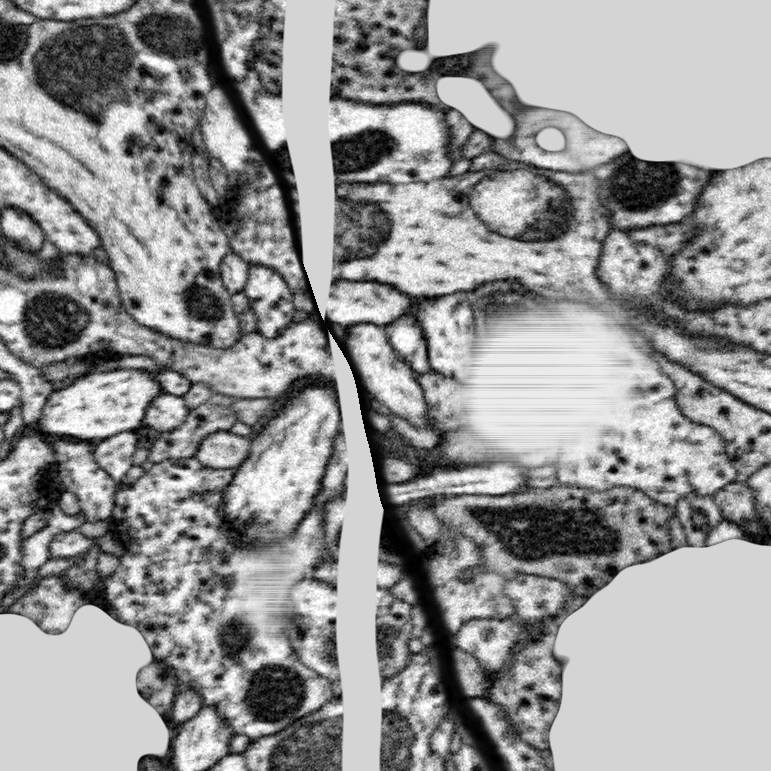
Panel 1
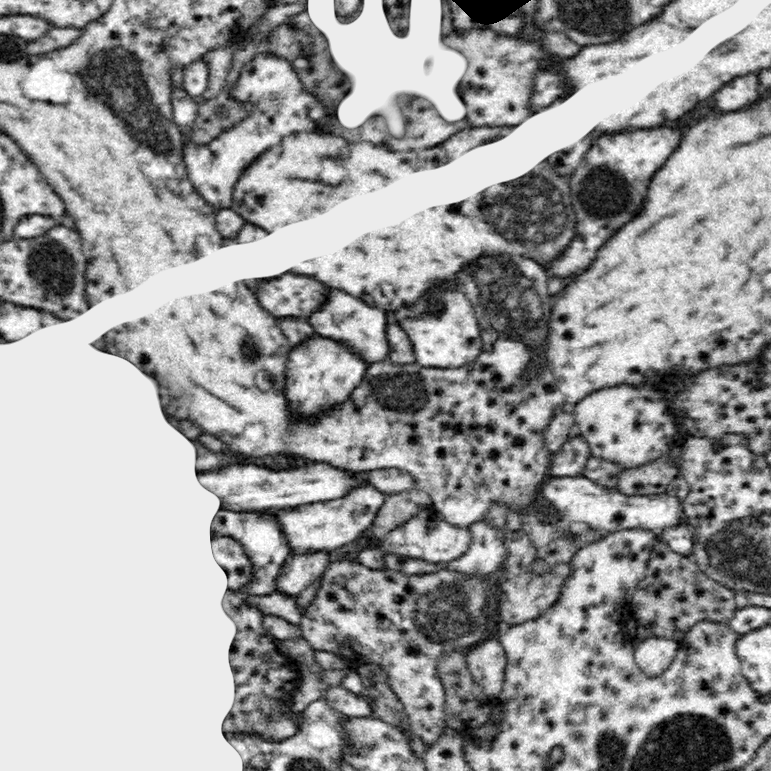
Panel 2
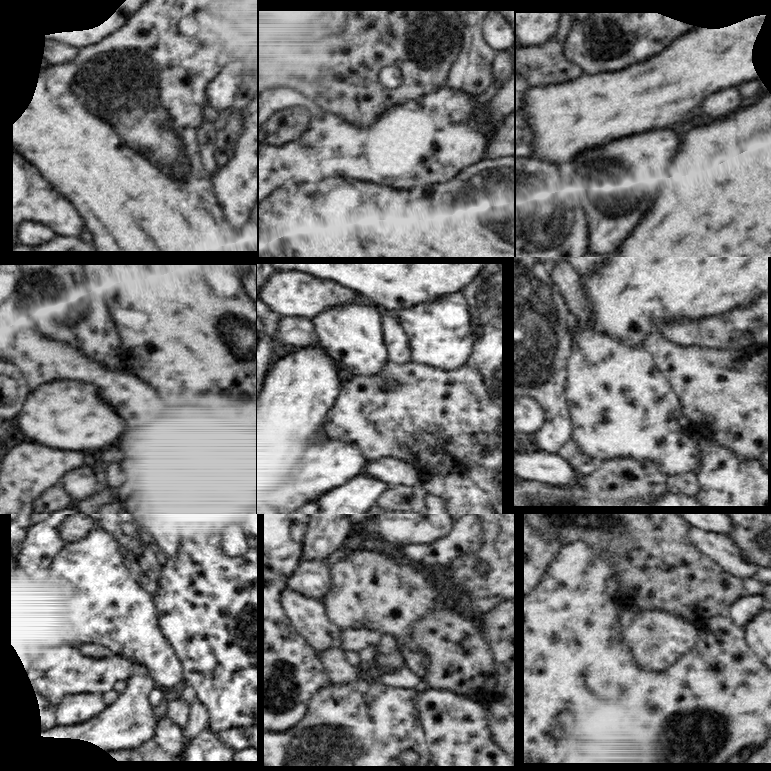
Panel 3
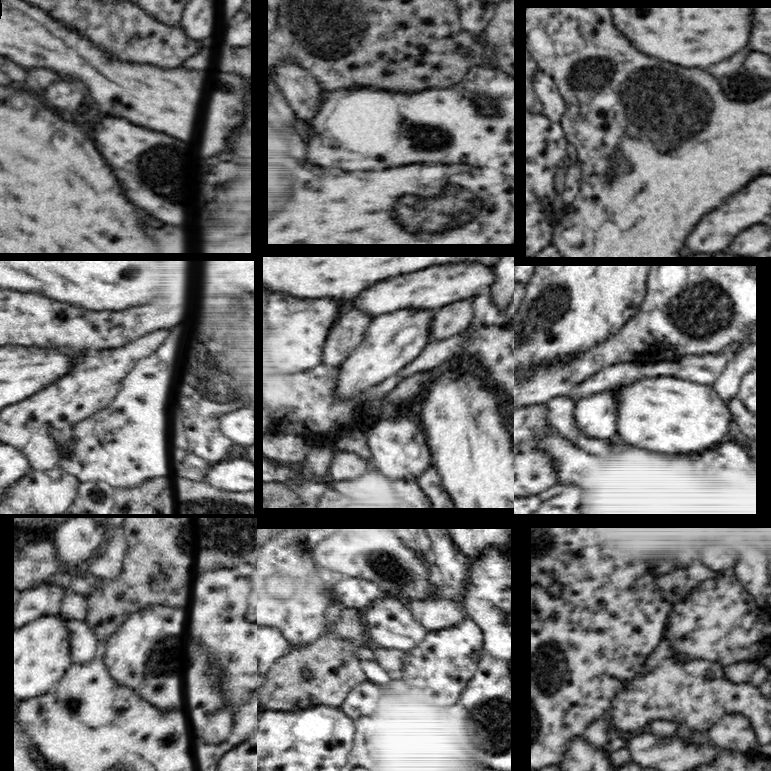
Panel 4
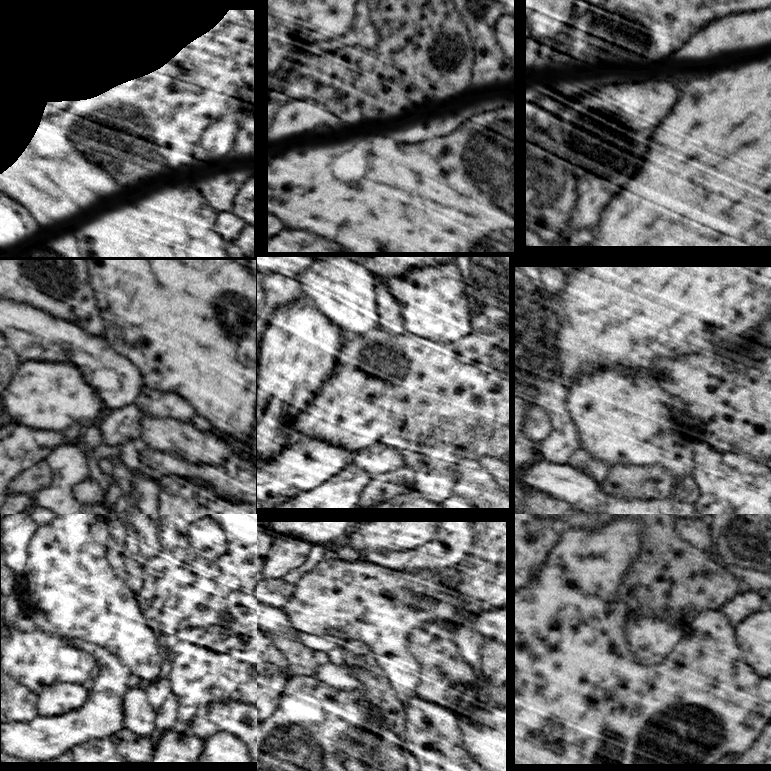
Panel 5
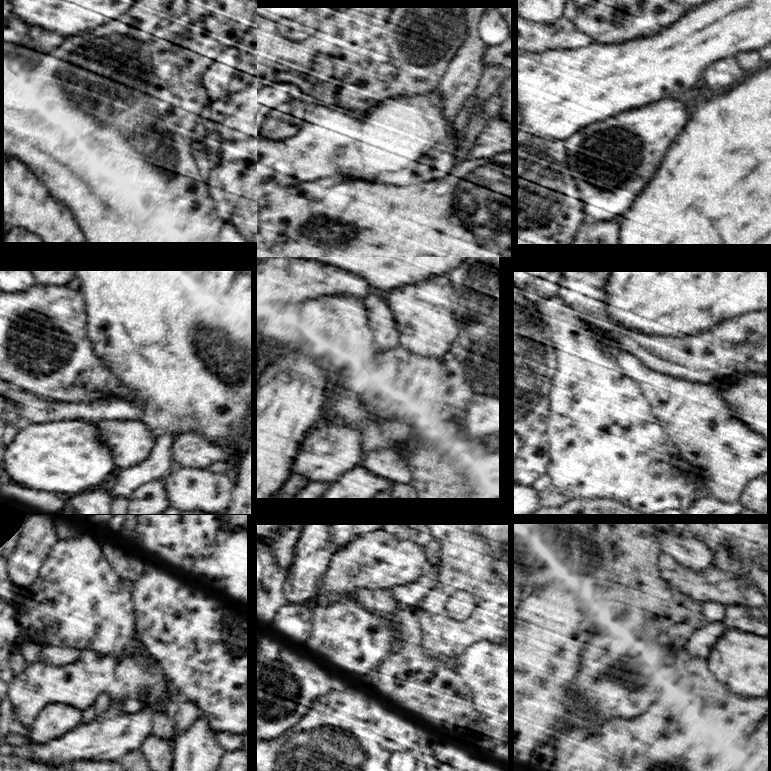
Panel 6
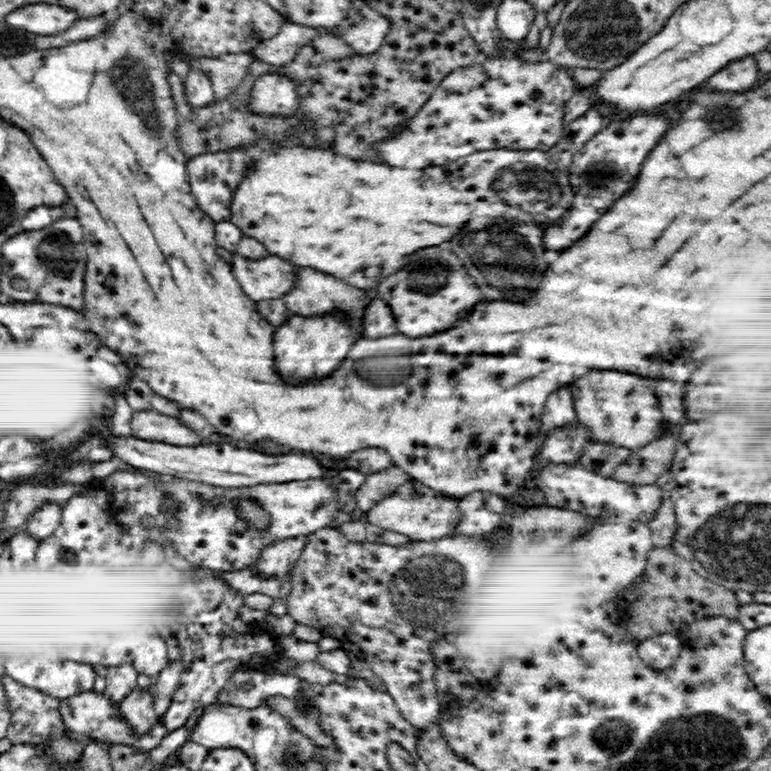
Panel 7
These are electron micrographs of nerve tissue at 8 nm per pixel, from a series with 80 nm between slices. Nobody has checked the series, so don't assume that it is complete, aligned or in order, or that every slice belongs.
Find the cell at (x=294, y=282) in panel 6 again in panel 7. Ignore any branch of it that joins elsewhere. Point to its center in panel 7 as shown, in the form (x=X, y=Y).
(x=269, y=279)

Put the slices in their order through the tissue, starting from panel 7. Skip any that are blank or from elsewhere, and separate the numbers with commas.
7, 2, 5, 3, 6, 4, 1

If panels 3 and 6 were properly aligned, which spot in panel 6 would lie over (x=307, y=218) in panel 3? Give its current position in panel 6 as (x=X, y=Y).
(x=301, y=209)

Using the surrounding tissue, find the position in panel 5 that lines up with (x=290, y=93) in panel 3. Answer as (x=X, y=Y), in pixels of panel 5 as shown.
(x=319, y=106)

